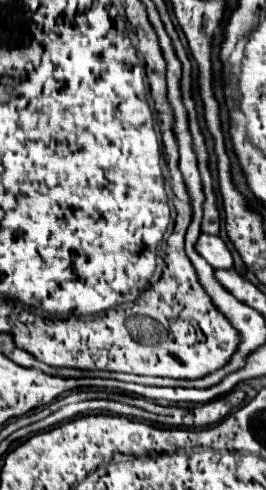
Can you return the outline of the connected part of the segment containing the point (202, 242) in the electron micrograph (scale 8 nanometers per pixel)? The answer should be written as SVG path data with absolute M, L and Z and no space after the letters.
M201 234L199 240L197 240L197 254L201 258L205 258L209 264L213 264L215 270L219 270L219 268L227 270L227 268L233 266L231 252L229 252L227 244L219 236Z

